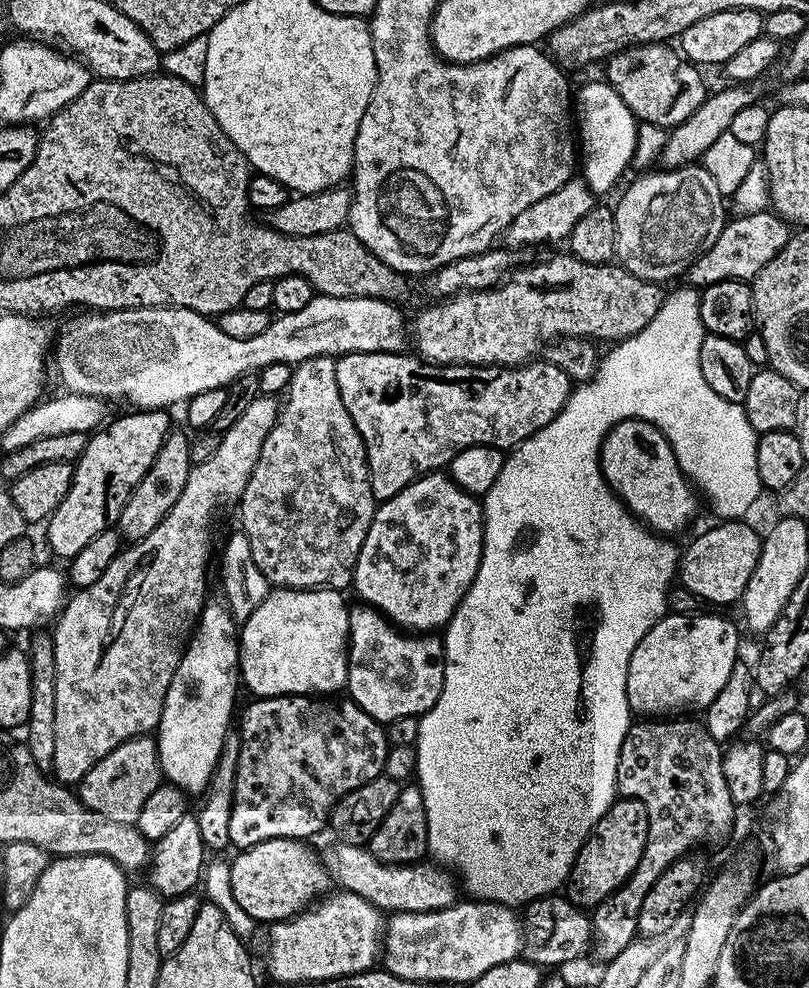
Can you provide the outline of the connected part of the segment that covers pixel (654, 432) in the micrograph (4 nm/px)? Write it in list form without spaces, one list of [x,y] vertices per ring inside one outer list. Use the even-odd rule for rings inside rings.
[[[622,420],[608,431],[604,445],[600,447],[600,468],[604,471],[606,482],[620,497],[628,511],[657,534],[680,532],[696,516],[696,496],[693,485],[684,476],[675,460],[674,450],[668,439],[647,420]]]

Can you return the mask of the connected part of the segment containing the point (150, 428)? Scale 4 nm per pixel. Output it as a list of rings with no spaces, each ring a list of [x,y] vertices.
[[[159,408],[128,410],[112,425],[89,435],[86,450],[72,469],[70,490],[66,490],[66,498],[46,521],[48,544],[54,555],[76,556],[86,542],[115,525],[132,487],[150,470],[158,450],[162,450],[162,442],[170,431],[168,415]]]

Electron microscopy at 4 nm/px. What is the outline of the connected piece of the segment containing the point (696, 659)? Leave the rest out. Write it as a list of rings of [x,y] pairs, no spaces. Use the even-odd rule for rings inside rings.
[[[707,614],[693,615],[665,615],[664,619],[656,623],[649,632],[642,638],[642,642],[638,642],[638,646],[634,646],[634,654],[630,654],[630,666],[626,670],[626,698],[628,699],[629,709],[637,717],[640,718],[668,718],[673,714],[692,714],[697,710],[703,710],[710,706],[710,702],[714,702],[718,690],[722,690],[722,686],[726,686],[726,678],[730,678],[730,670],[734,670],[734,666],[738,662],[736,656],[740,652],[740,632],[728,620],[723,620],[720,616],[706,616]]]

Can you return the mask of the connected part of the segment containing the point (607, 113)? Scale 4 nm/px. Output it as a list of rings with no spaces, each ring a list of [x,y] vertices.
[[[601,82],[601,84],[584,84],[574,96],[574,116],[578,121],[578,152],[582,157],[582,179],[590,186],[590,190],[597,194],[603,194],[603,192],[608,192],[620,179],[624,176],[624,171],[629,171],[630,165],[632,163],[632,155],[636,149],[636,130],[638,127],[638,121],[635,116],[633,116],[632,111],[626,106],[626,102],[622,102],[622,98],[618,98],[618,94],[612,89],[612,85],[607,82]]]

